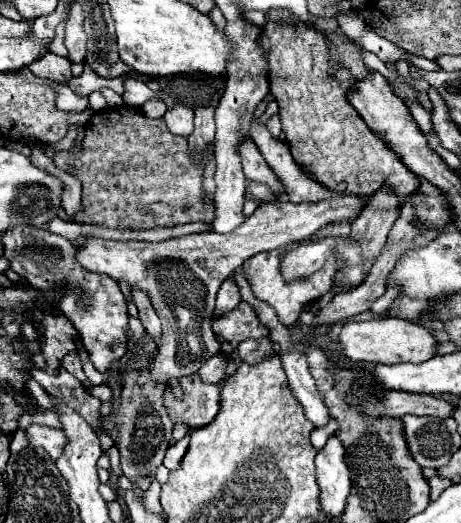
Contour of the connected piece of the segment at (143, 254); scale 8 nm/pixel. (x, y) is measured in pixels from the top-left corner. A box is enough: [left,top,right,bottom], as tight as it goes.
[77,194,365,382]

